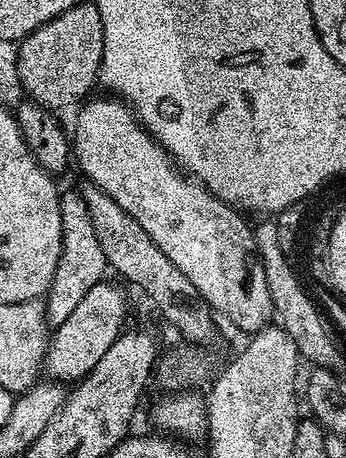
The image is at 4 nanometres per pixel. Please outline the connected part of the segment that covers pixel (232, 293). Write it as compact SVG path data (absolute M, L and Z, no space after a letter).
M114 96L102 97L84 101L75 118L73 158L76 163L79 161L86 181L113 196L113 200L117 200L117 204L121 204L121 208L125 208L125 212L129 212L129 216L149 232L153 244L157 244L157 248L161 248L161 252L165 252L165 256L185 272L185 277L197 292L201 292L216 315L224 314L239 330L258 332L264 329L270 323L267 321L273 318L269 284L265 284L265 268L259 260L252 227L247 227L243 219L246 217L236 207L227 205L209 192L202 182L184 174L165 147L140 126L126 102Z

